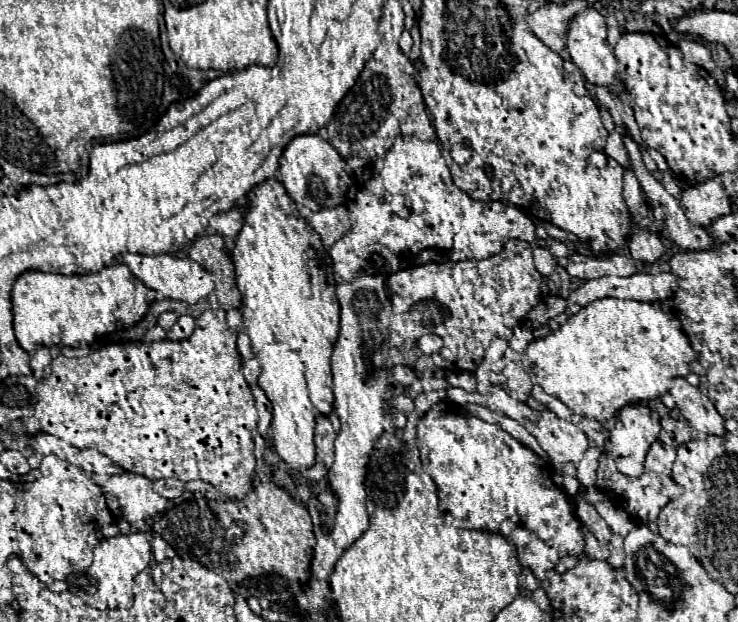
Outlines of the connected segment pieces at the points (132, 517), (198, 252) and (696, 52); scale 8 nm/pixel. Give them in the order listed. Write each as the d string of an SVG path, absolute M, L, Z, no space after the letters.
M126 471L114 473L106 479L104 491L112 495L122 507L122 518L135 524L164 511L165 499L150 489L150 481Z
M220 235L199 236L190 245L192 246L188 248L188 257L212 273L218 307L242 309L240 297L234 287L232 263L224 251L224 243Z
M682 41L682 43L680 43L680 49L682 49L682 53L684 53L684 57L686 57L688 61L696 63L696 67L704 67L704 69L708 69L708 71L714 69L714 61L710 59L708 49L706 49L704 45L700 45L700 43L696 43L696 41Z

